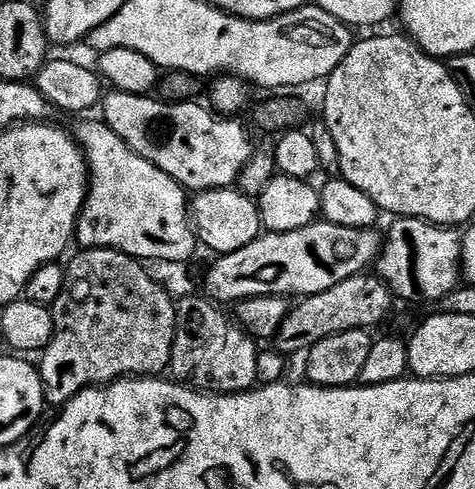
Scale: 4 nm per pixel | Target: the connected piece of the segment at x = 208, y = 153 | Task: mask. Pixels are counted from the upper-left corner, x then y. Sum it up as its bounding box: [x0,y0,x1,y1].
[102,90,256,193]

